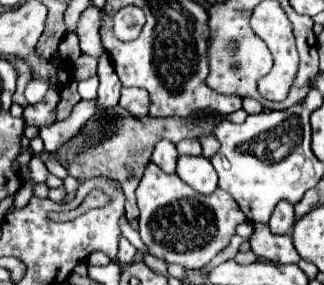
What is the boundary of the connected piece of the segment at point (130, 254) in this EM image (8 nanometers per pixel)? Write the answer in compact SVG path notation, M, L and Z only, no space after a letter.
M121 237L121 239L119 239L119 255L117 255L119 263L123 263L123 265L133 263L135 253L137 253L137 249L135 249L135 247L125 239L125 237Z

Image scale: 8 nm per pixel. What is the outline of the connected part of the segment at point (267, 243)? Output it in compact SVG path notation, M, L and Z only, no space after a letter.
M251 221L251 225L253 225L253 235L249 243L251 243L251 251L257 257L263 257L273 263L297 263L299 261L299 253L293 247L291 233L273 235L267 223Z

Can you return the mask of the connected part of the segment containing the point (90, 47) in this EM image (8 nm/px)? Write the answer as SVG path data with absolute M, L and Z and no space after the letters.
M96 7L86 9L78 22L77 35L81 41L81 51L93 57L99 57L105 53L103 45L99 43L99 29L100 29L100 10Z

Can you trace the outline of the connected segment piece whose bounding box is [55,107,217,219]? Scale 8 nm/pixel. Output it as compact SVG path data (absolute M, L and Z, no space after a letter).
M115 107L115 119L113 119L113 111L109 111L109 115L91 117L91 121L71 141L67 141L55 153L55 157L59 163L65 163L65 169L69 171L69 175L77 179L87 179L87 177L97 177L97 175L107 175L107 177L117 179L125 193L125 211L131 213L131 219L133 219L139 215L139 207L135 203L135 189L143 177L147 163L151 161L151 153L157 141L167 137L171 143L179 143L181 139L211 135L215 123L217 119L213 117L207 117L203 121L193 121L185 117L183 119L181 117L133 119L131 115L125 115L121 107Z

